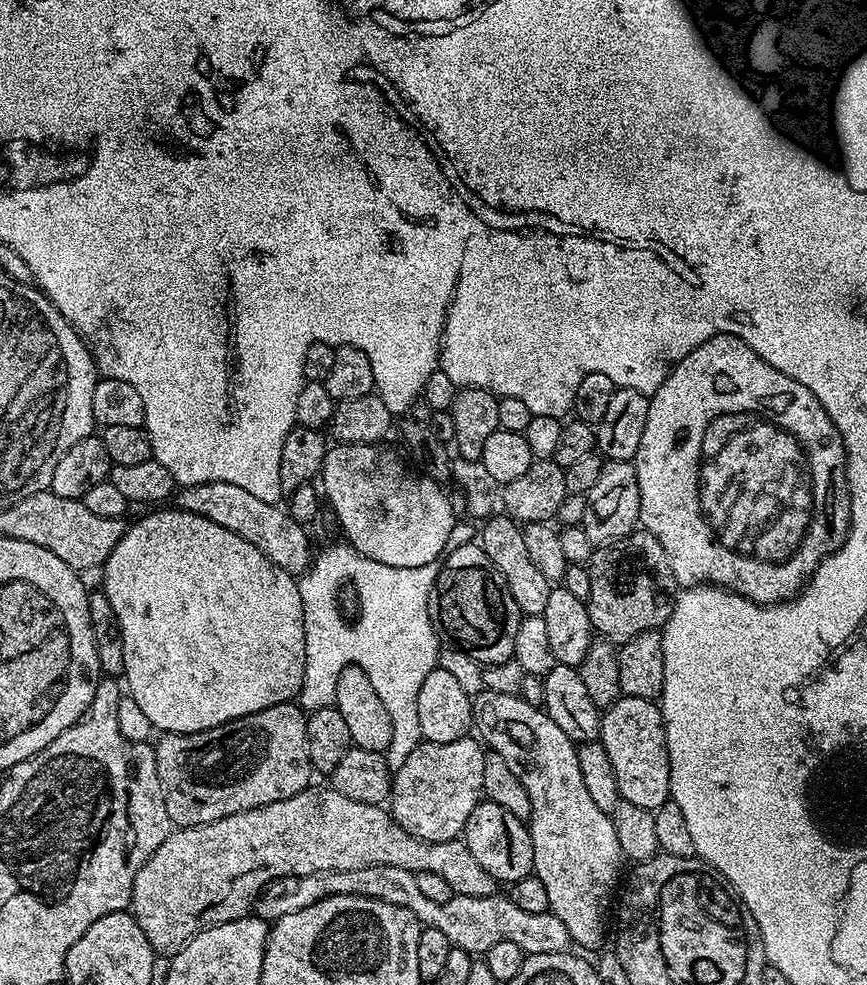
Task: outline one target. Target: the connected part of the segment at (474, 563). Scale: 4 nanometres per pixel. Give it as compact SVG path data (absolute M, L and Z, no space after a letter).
M479 543L463 544L443 557L434 589L434 627L445 645L470 654L481 666L501 664L514 657L514 638L521 619L518 602L510 598L502 574Z

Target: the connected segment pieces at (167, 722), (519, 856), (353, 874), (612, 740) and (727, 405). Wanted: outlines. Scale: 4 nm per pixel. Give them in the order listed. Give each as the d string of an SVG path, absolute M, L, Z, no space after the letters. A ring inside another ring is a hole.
M160 506L145 512L148 513L141 520L125 527L124 536L104 561L102 591L106 598L110 598L110 606L114 606L116 621L122 630L123 679L128 680L127 691L146 713L146 718L150 718L153 729L164 734L201 732L242 718L246 714L254 714L272 704L295 701L300 694L300 685L304 683L304 607L300 597L300 585L294 579L293 573L282 570L274 562L267 560L253 544L246 542L246 538L238 538L238 534L226 530L226 526L218 526L218 522L212 522L210 518L202 518L175 506Z
M481 799L478 806L470 814L462 833L464 845L474 854L474 859L482 865L482 870L490 874L497 882L512 885L515 880L521 880L533 875L534 846L529 825L523 820L514 818L510 810L504 810L493 800Z
M362 866L354 870L334 870L333 872L315 872L306 876L283 876L269 882L256 898L255 915L269 922L281 920L286 914L298 914L306 906L325 900L327 896L365 896L378 902L402 906L420 919L421 925L437 928L450 938L453 948L461 948L469 954L483 954L497 942L515 942L522 946L525 954L533 956L555 956L569 951L572 939L562 926L562 922L551 911L542 914L526 914L518 910L510 898L503 895L486 898L453 896L446 902L430 902L422 890L418 890L417 873L402 870L402 866Z
M622 696L603 713L598 737L610 758L623 801L651 812L669 801L664 792L671 792L669 760L664 760L668 740L665 732L660 732L664 717L656 716L659 711L661 707L655 701Z
M712 336L706 342L702 342L694 350L690 350L690 354L686 354L686 358L682 358L674 365L670 375L662 382L662 386L658 386L658 390L651 393L649 402L649 414L646 417L646 428L642 433L642 442L638 446L637 454L634 459L636 473L638 474L638 486L640 487L640 524L643 531L654 534L654 538L658 538L658 542L662 542L662 550L666 550L666 558L670 558L670 570L674 574L677 585L683 586L685 589L697 586L715 586L717 588L727 588L729 592L735 592L738 596L744 596L754 603L767 606L769 604L778 604L787 602L797 595L807 585L808 581L816 575L816 569L820 563L827 560L830 553L837 547L838 536L836 540L836 532L828 523L836 524L840 520L840 508L836 505L836 487L841 487L842 481L846 476L846 457L844 455L844 441L840 438L839 430L834 426L832 419L826 414L826 410L822 406L822 402L813 392L794 378L790 378L786 374L782 374L774 368L774 366L763 360L756 351L744 340L740 340L737 336Z

